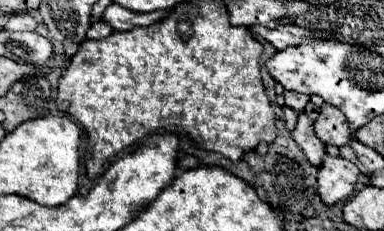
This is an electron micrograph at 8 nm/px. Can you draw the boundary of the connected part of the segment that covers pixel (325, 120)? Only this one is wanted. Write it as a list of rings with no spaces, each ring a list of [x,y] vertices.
[[[331,104],[321,106],[319,118],[313,122],[313,126],[315,126],[317,138],[323,140],[325,144],[343,146],[351,140],[351,132],[349,132],[349,124],[347,124],[345,114]]]

